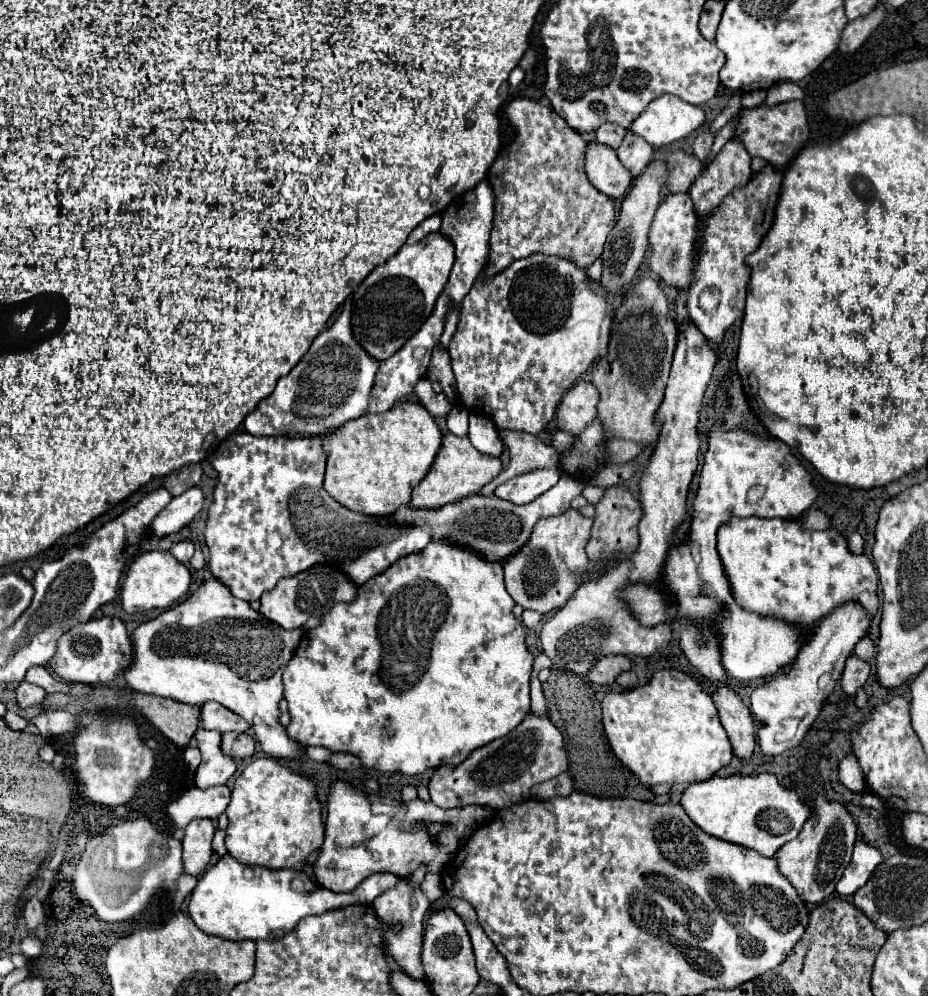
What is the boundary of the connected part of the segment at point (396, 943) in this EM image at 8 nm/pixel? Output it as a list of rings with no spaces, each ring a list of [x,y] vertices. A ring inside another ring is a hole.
[[[398,876],[398,882],[388,888],[388,892],[382,892],[374,902],[372,908],[376,916],[380,916],[382,928],[384,928],[384,942],[386,942],[386,954],[394,958],[394,962],[412,978],[412,980],[424,980],[424,968],[420,960],[422,952],[422,920],[424,914],[430,910],[430,900],[422,894],[420,886],[412,886],[410,878]],[[394,926],[400,926],[394,930]]]

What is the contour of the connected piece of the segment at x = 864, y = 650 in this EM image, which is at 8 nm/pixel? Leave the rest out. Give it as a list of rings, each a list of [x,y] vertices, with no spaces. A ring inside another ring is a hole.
[[[866,636],[866,638],[862,638],[862,640],[856,644],[854,654],[856,654],[860,660],[864,660],[864,662],[872,662],[872,660],[874,660],[874,656],[876,656],[876,650],[874,650],[872,640],[870,640],[868,636]]]

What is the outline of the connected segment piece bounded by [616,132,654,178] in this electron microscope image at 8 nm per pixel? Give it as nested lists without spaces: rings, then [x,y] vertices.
[[[626,132],[626,138],[622,146],[616,150],[616,154],[620,162],[630,170],[630,174],[636,178],[652,160],[654,148],[646,140],[640,140],[640,136],[632,136],[632,132]]]

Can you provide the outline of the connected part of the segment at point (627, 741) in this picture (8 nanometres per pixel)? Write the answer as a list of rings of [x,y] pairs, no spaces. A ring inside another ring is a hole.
[[[658,670],[656,678],[602,698],[602,724],[614,754],[642,784],[692,784],[714,776],[732,758],[712,696],[682,670]]]

